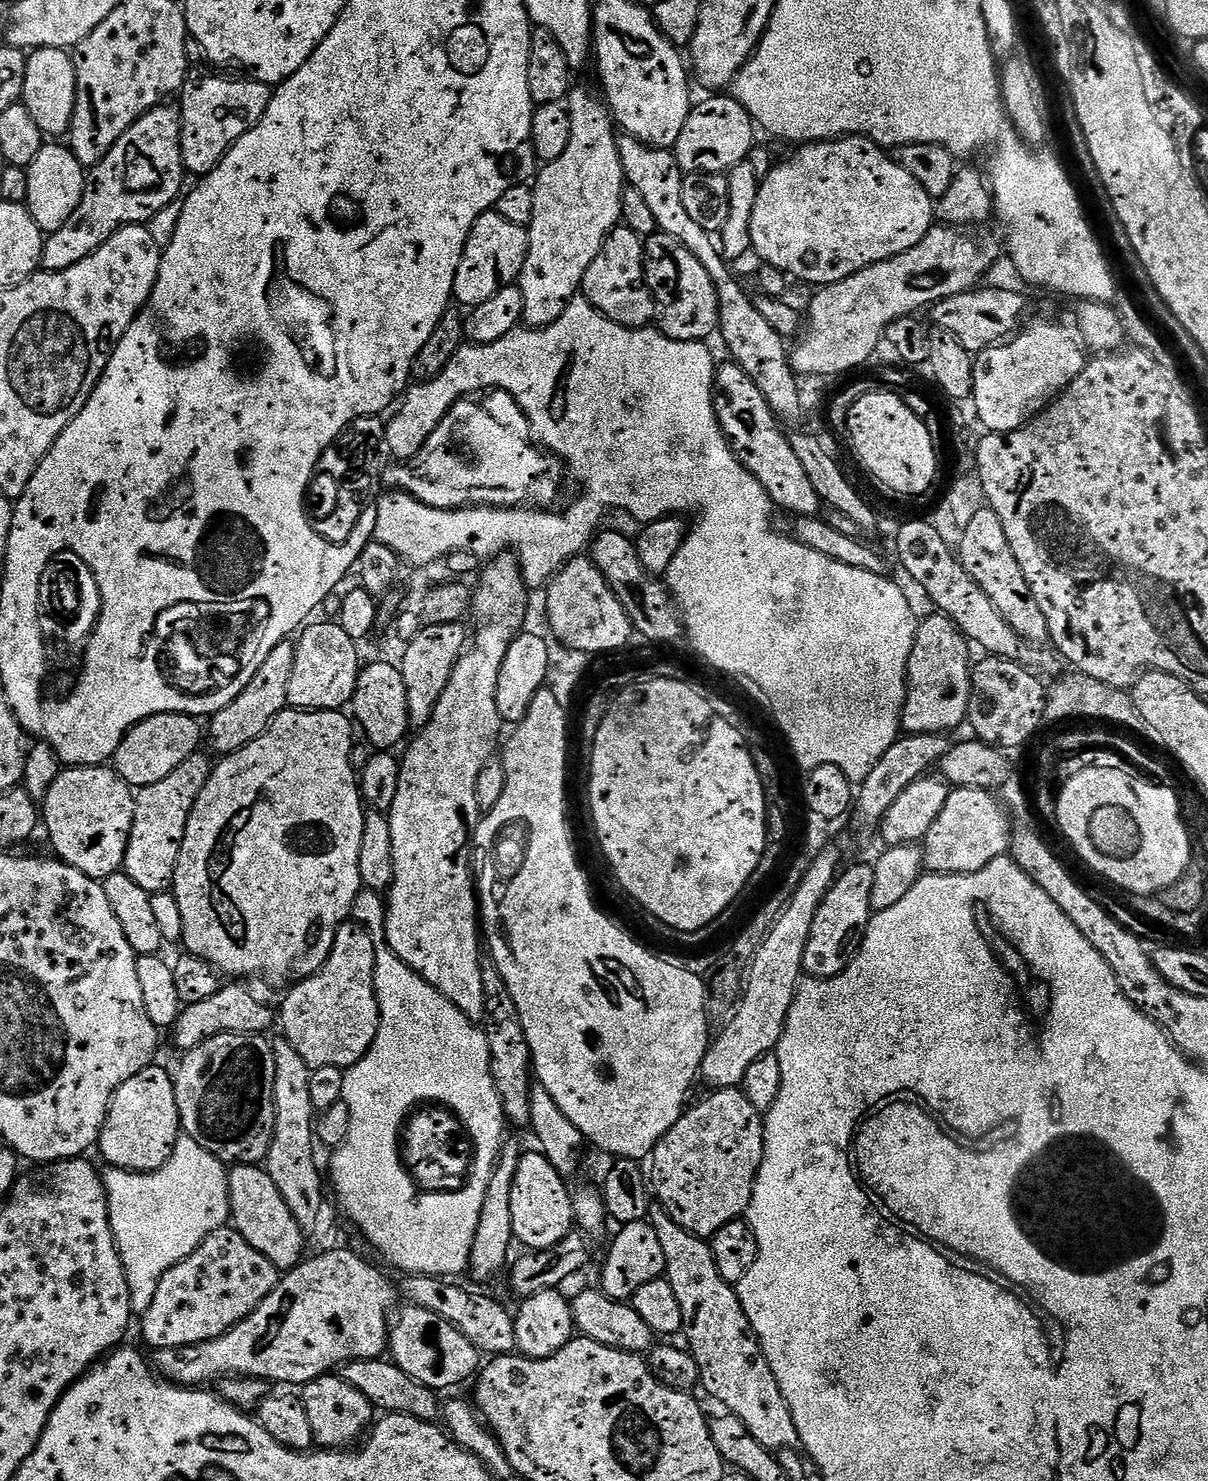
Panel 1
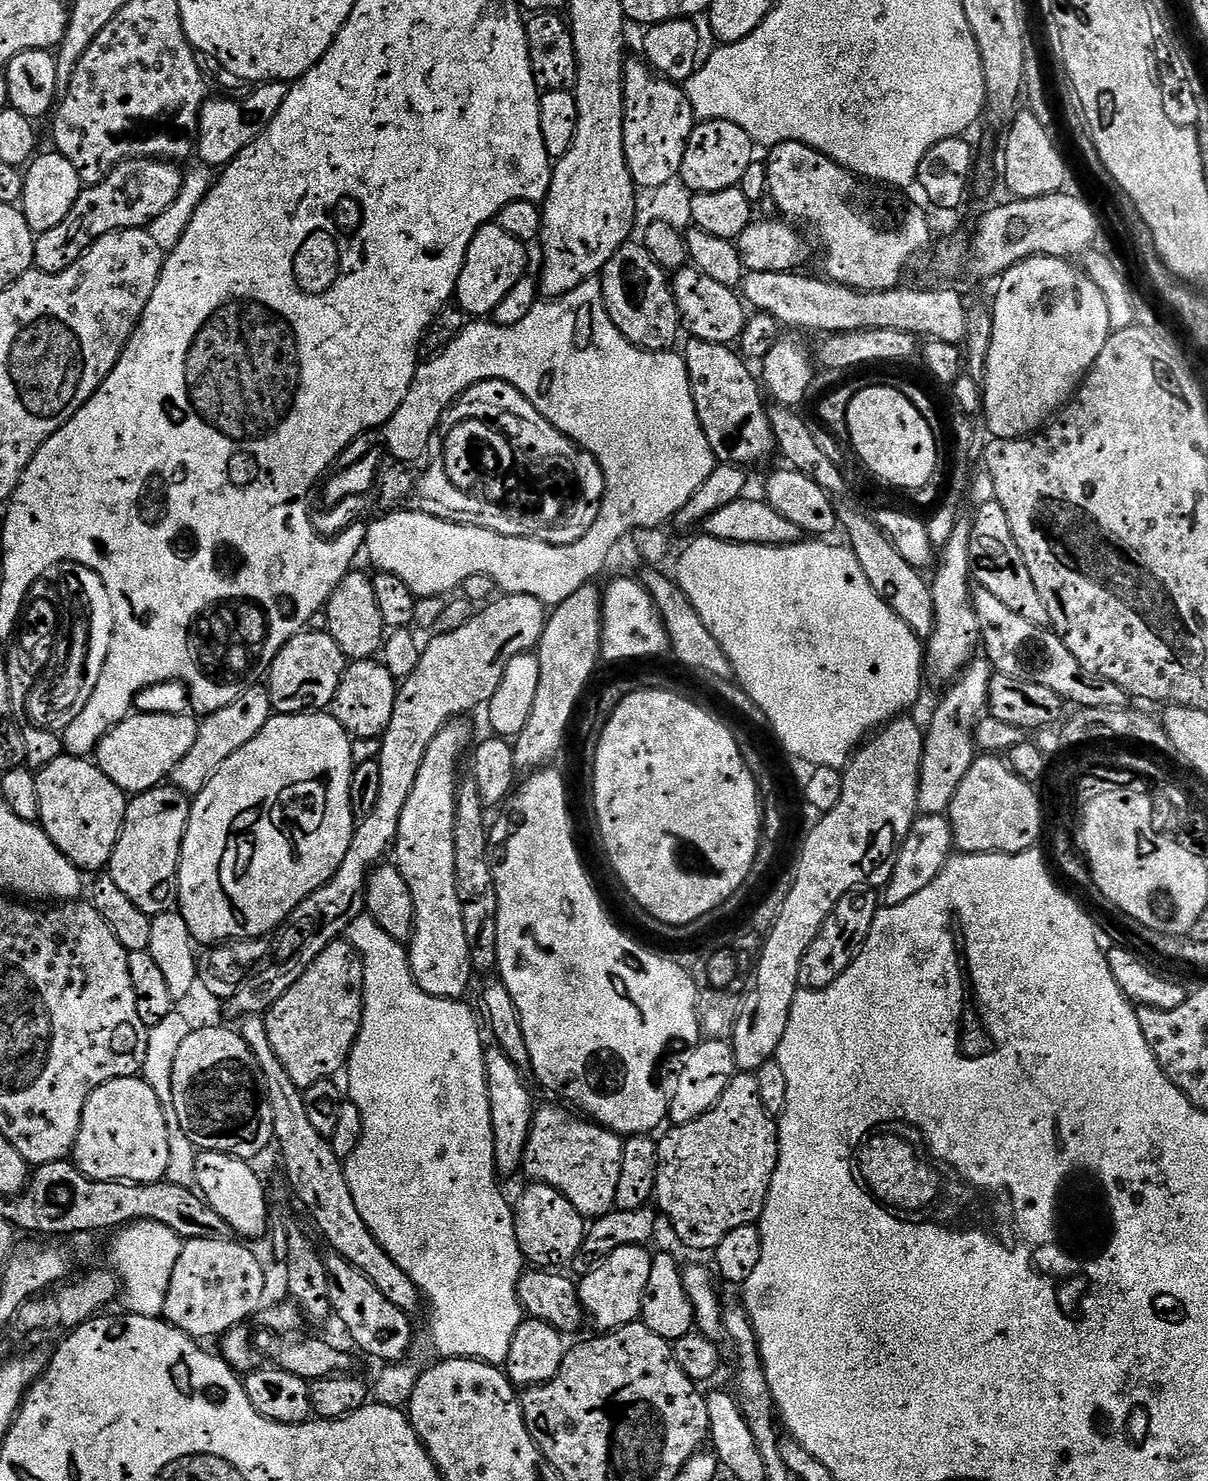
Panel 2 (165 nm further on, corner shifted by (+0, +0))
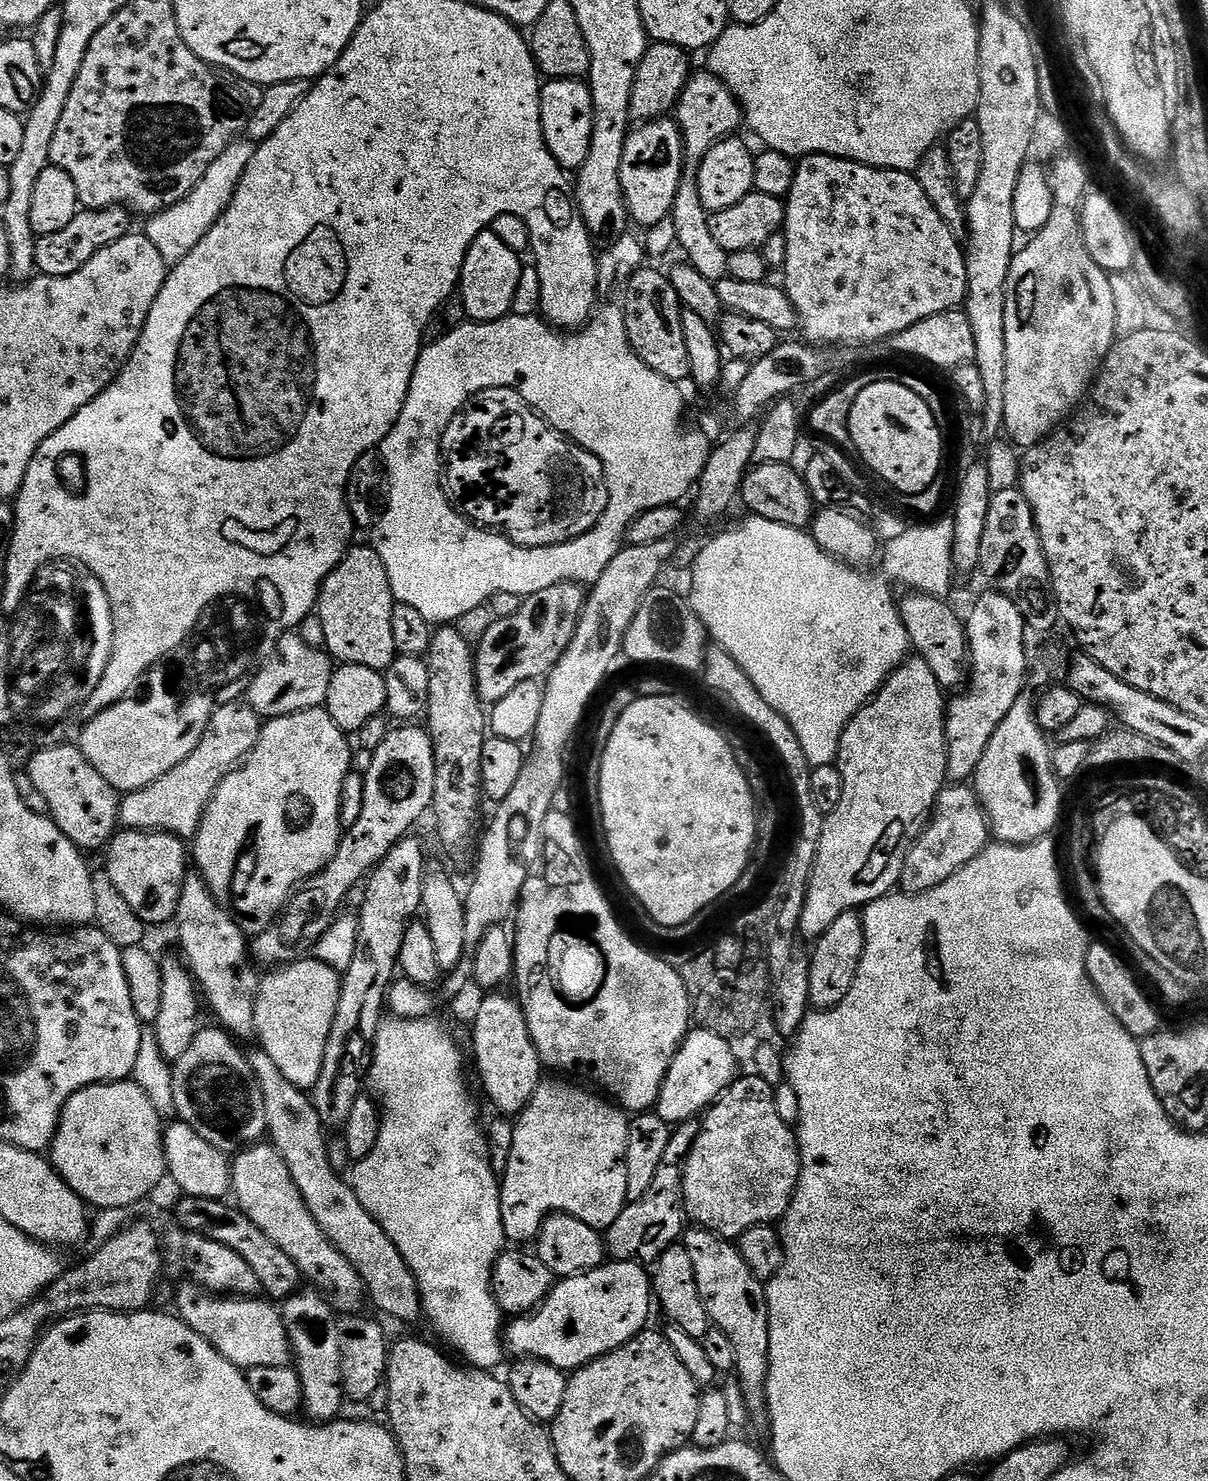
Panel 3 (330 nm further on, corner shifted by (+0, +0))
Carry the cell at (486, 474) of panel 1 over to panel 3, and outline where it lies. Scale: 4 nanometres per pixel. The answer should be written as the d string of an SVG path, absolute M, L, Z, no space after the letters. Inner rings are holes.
M487 388L450 422L440 443L442 476L455 507L473 524L495 530L523 548L561 544L586 534L608 505L604 464L552 428L514 388Z

